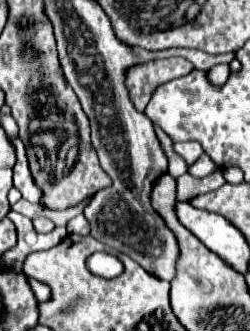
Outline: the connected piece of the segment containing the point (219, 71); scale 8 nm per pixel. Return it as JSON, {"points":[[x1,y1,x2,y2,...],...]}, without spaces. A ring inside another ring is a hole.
{"points":[[219,64,214,66,212,71,208,73,208,81,210,81,210,85,214,85,214,87,222,87,222,85,226,83,228,75,230,75,229,65]]}

